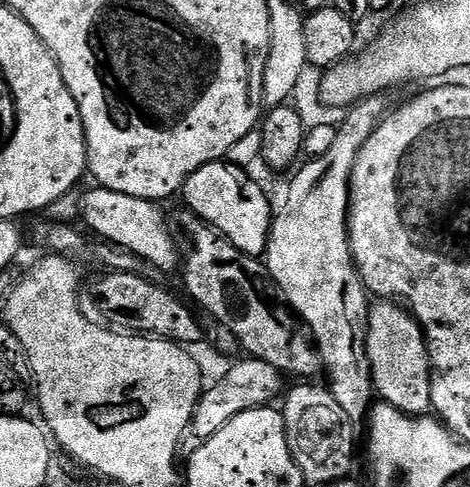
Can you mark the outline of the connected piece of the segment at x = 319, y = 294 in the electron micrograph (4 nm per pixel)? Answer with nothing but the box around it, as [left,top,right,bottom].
[263,96,387,421]

